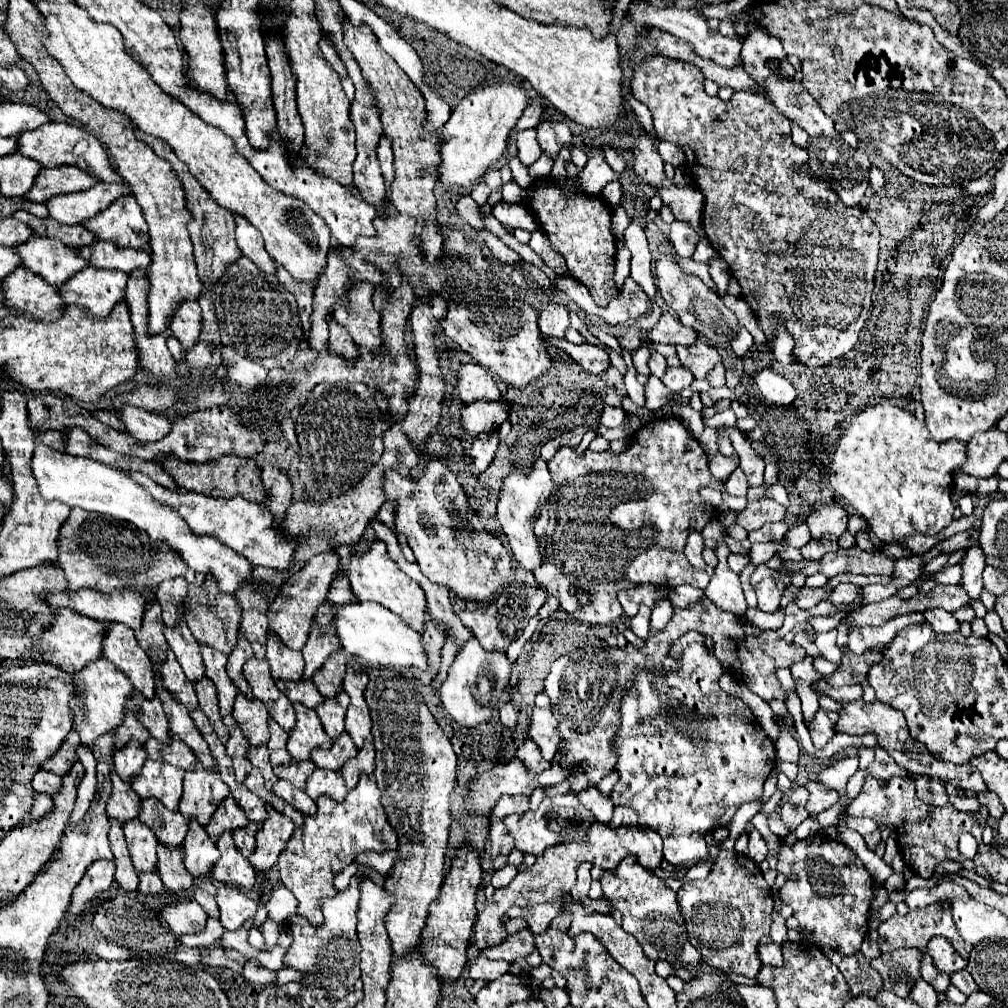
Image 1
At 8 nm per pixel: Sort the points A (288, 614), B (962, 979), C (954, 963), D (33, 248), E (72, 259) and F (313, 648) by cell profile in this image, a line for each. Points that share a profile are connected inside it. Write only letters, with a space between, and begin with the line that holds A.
A
B
C
D E
F

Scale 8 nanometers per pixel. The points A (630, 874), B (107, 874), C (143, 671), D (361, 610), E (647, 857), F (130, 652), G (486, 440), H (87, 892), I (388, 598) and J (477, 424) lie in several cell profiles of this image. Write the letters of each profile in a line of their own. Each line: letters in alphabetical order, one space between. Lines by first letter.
A
B H
C F
D
E
G
I
J

